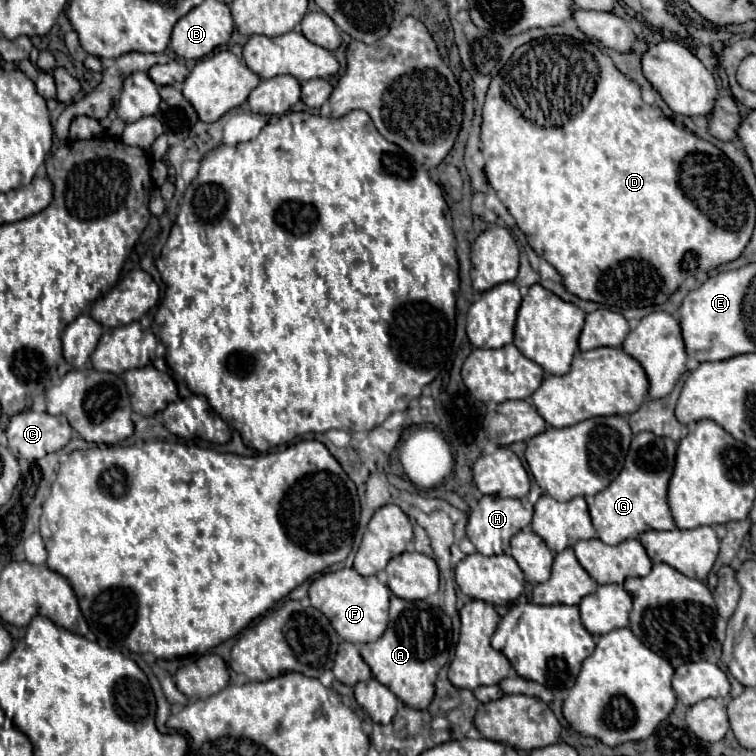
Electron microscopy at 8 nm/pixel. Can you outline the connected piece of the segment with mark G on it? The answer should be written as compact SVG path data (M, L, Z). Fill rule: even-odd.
M654 433L634 435L622 473L602 493L598 493L590 499L590 517L592 517L592 525L596 529L596 537L600 541L604 541L606 545L618 545L626 539L636 539L646 529L674 529L676 527L674 519L670 515L668 499L666 499L668 483L670 483L670 477L672 477L672 471L674 471L676 447L678 445L670 437L658 437Z

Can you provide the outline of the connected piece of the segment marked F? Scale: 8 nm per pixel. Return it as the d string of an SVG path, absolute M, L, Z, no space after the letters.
M354 569L330 571L330 573L320 575L316 581L312 581L308 595L310 595L312 605L330 619L336 633L344 641L350 641L354 645L376 641L388 625L390 591L374 575L362 577Z

